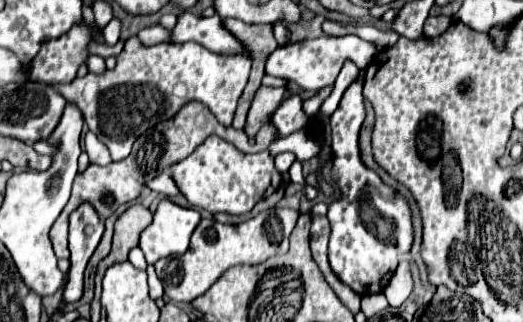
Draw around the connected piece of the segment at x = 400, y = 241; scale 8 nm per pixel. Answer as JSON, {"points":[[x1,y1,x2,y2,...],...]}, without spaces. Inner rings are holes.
{"points":[[360,72,358,82,348,86,348,90,344,92,336,112,330,116,330,124,332,124,332,144,330,144,330,148,332,148,332,168,330,168,330,174,332,174,332,182,338,186,342,196,332,200,332,204,328,206,328,214,326,214,330,224,332,224,330,246,328,246,330,266,332,266,334,274,360,296,382,292,384,286,388,284,388,280,392,278,394,270,398,268,400,256,410,252,412,242,414,242,412,212,410,212,408,200,400,192,396,192,394,188,386,186,374,170,364,166,364,162,360,158,358,134,360,134,360,126,362,126,364,116,366,116,364,98,362,98,362,78,364,78,364,72]]}

